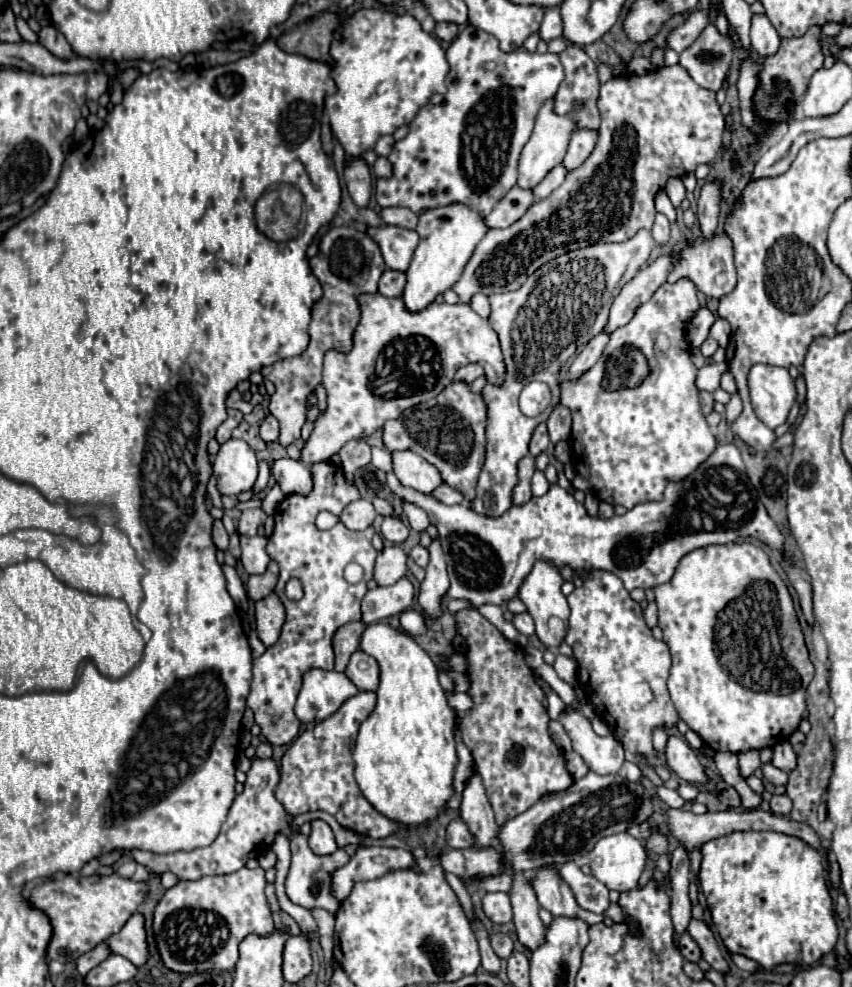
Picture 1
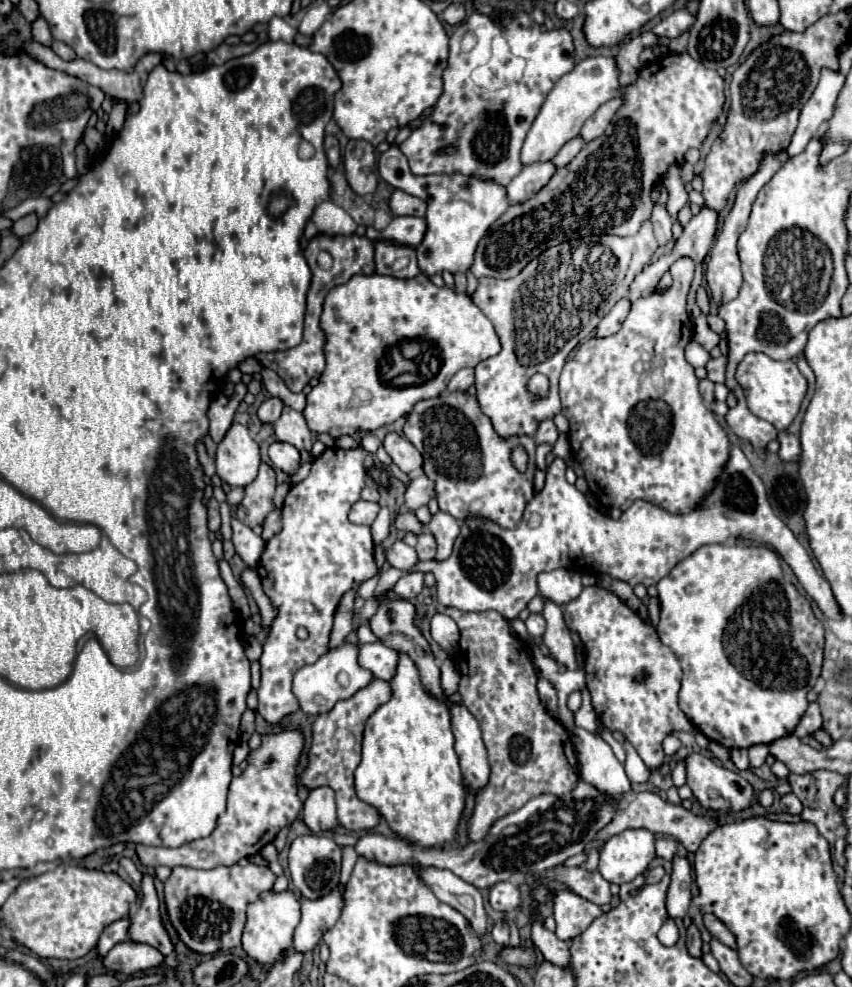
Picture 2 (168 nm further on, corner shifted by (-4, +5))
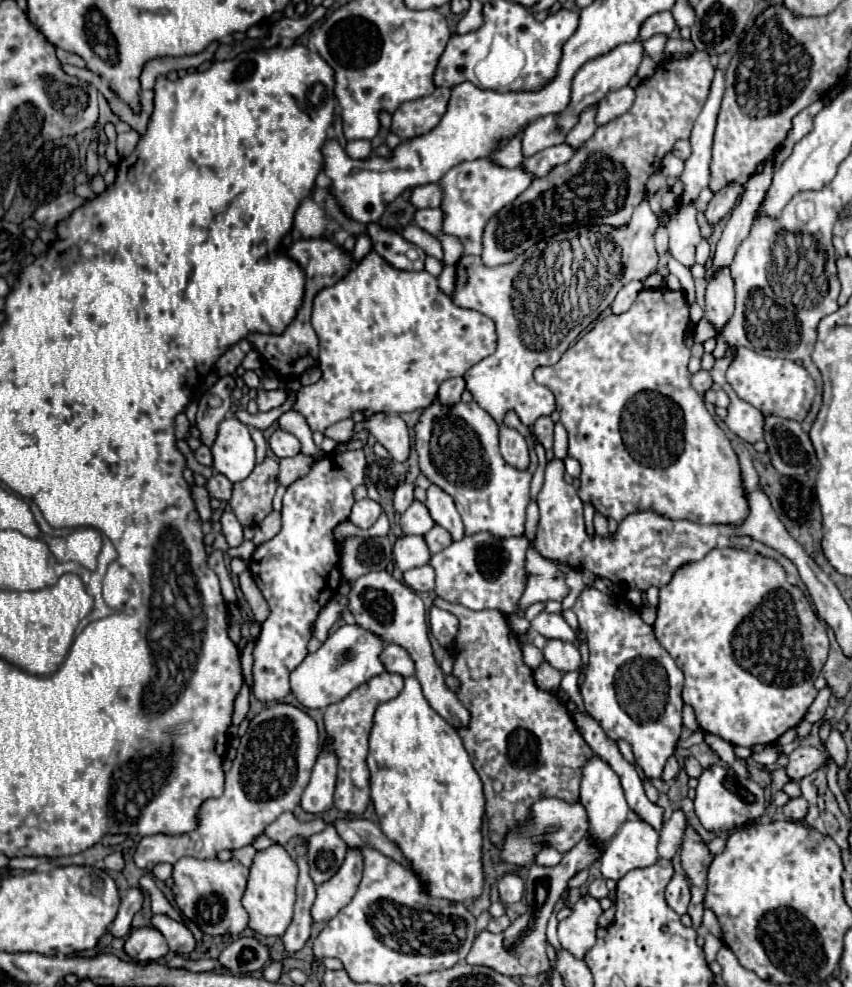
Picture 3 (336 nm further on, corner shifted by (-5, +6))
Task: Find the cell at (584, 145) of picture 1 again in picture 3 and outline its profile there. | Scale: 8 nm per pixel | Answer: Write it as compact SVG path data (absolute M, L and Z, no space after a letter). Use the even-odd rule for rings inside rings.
M624 86L620 90L610 92L596 110L596 126L608 124L610 120L622 116L624 112L630 110L630 106L634 104L634 90L630 86Z

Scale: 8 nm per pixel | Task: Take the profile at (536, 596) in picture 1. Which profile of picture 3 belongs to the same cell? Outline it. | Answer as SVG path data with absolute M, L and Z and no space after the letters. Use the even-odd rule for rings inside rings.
M548 640L544 648L544 658L560 672L570 672L580 668L580 652L574 648L572 642Z

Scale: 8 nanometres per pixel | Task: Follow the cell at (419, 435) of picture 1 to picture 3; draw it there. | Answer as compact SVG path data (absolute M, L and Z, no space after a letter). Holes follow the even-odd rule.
M434 400L418 418L416 432L416 452L420 458L420 472L438 484L446 494L452 496L456 510L460 512L466 528L466 536L476 532L490 532L492 536L522 536L526 522L526 506L530 502L530 482L538 466L534 452L534 438L530 428L524 426L514 412L504 420L506 426L518 428L518 432L528 440L530 446L530 468L520 472L506 464L500 454L500 428L494 418L484 412L476 402L458 402L452 406L442 406Z

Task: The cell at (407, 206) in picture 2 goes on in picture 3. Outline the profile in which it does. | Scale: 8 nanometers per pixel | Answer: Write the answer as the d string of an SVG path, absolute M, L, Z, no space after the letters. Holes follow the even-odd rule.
M424 184L412 190L410 194L410 204L418 210L422 208L438 208L442 202L442 194L438 184Z

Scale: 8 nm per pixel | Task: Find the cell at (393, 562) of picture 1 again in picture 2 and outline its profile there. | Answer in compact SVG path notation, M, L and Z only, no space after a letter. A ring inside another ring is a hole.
M395 541L393 547L385 555L387 555L387 561L401 571L411 571L419 561L417 551L413 547L405 545L403 541Z

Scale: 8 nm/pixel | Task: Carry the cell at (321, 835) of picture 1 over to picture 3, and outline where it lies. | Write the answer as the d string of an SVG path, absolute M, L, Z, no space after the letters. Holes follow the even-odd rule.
M322 748L314 768L312 778L302 794L302 808L310 814L320 814L332 808L334 786L336 786L336 756Z

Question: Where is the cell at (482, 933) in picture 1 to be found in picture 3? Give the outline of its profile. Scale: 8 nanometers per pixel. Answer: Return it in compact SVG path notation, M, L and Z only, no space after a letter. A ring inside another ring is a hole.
M362 818L338 820L336 830L350 848L362 848L362 846L374 848L384 856L398 860L398 864L402 864L406 870L412 870L412 864L406 860L406 856L402 856L402 850L390 838L386 838L384 832L374 822Z

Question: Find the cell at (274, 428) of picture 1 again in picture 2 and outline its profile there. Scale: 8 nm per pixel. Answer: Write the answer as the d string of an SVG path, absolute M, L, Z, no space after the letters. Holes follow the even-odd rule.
M269 397L261 403L261 407L257 409L257 415L259 415L261 423L273 423L279 419L281 409L283 409L283 401L277 397Z

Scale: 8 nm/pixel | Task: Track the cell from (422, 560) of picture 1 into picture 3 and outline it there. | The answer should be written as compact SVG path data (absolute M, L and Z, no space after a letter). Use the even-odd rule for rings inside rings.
M434 526L430 532L426 532L424 540L426 540L426 544L428 544L428 550L430 550L432 554L436 554L436 552L442 552L444 548L448 548L448 546L452 544L452 538L450 538L450 534L448 534L444 528L440 528L440 526Z

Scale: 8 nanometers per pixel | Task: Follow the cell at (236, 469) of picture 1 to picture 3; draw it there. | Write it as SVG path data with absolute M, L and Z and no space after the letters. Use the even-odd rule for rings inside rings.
M228 416L218 428L218 438L212 446L214 470L224 474L230 482L242 482L256 466L254 440L248 426L238 418Z

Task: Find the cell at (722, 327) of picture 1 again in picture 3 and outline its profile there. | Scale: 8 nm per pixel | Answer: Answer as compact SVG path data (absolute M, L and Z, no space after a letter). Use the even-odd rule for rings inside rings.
M702 318L702 320L698 322L698 326L696 326L696 334L694 334L696 342L704 342L704 340L714 338L714 336L716 336L716 328L714 328L706 318Z

